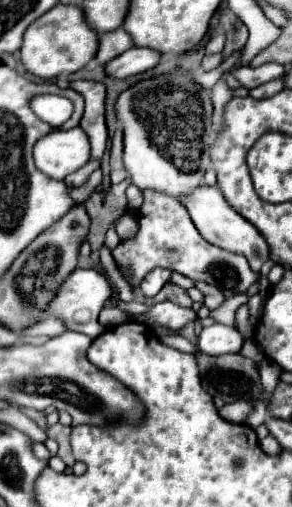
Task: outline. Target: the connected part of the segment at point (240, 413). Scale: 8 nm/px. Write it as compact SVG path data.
M238 400L238 402L226 404L219 410L219 414L224 419L239 424L244 423L251 411L252 405L248 401Z

